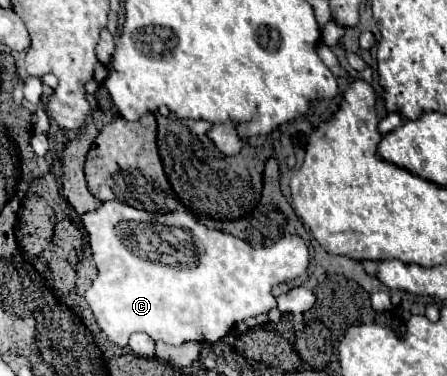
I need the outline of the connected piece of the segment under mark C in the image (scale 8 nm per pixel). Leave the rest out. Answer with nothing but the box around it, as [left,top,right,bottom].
[81,199,309,347]

